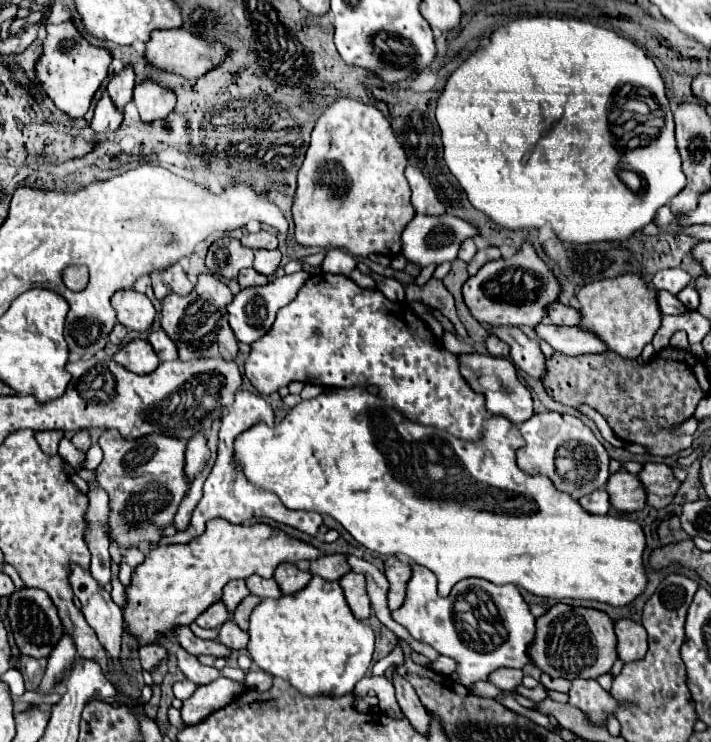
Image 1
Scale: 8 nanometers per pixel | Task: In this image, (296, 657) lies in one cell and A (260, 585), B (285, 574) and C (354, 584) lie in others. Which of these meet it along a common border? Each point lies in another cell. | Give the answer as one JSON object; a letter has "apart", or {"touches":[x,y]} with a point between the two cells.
{"A":{"touches":[272,597]},"B":{"touches":[300,589]},"C":{"touches":[347,603]}}

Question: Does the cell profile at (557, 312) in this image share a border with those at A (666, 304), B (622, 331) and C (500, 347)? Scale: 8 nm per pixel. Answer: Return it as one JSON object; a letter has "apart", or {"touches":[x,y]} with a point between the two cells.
{"A":"apart","B":{"touches":[579,313]},"C":"apart"}

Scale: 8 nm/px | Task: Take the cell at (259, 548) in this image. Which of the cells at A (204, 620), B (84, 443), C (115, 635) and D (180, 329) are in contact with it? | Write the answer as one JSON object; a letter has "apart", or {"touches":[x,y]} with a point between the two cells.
{"A":{"touches":[206,609]},"B":"apart","C":{"touches":[122,616]},"D":"apart"}

